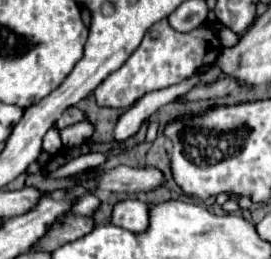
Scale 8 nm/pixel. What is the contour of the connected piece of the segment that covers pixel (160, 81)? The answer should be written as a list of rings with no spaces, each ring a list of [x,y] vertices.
[[[161,19],[155,23],[143,37],[143,43],[139,49],[125,61],[121,69],[111,73],[95,91],[95,101],[99,107],[129,107],[137,99],[141,99],[149,91],[165,89],[169,85],[181,83],[183,79],[191,77],[199,67],[211,65],[215,57],[221,51],[221,43],[217,37],[217,25],[215,31],[209,25],[201,25],[191,33],[177,33],[167,19]]]

